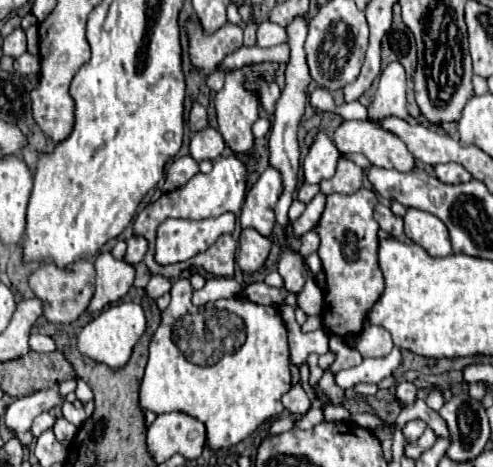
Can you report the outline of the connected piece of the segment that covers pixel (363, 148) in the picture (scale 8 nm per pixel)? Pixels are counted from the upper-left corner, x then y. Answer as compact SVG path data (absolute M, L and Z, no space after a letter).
M344 121L334 133L334 145L340 153L362 153L370 163L384 169L412 171L414 155L394 133L372 125L372 121Z

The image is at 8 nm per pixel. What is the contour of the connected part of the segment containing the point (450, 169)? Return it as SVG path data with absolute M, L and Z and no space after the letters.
M460 163L436 165L434 171L436 171L436 177L444 183L466 183L472 179L472 175L468 175L468 171Z

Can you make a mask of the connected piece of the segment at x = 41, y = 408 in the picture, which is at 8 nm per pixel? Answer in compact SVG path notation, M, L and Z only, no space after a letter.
M46 389L46 391L36 391L32 395L26 395L26 397L18 397L6 409L6 415L4 415L6 427L14 431L16 435L24 433L30 429L34 417L54 407L60 407L62 403L64 403L64 397L58 393L58 389Z

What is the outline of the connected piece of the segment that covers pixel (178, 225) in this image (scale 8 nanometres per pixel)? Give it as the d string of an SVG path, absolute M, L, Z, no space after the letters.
M224 213L214 219L202 219L202 221L192 221L192 219L168 219L160 223L156 229L156 251L154 251L154 261L160 265L172 265L186 261L202 251L206 251L220 235L232 233L234 231L234 213Z

